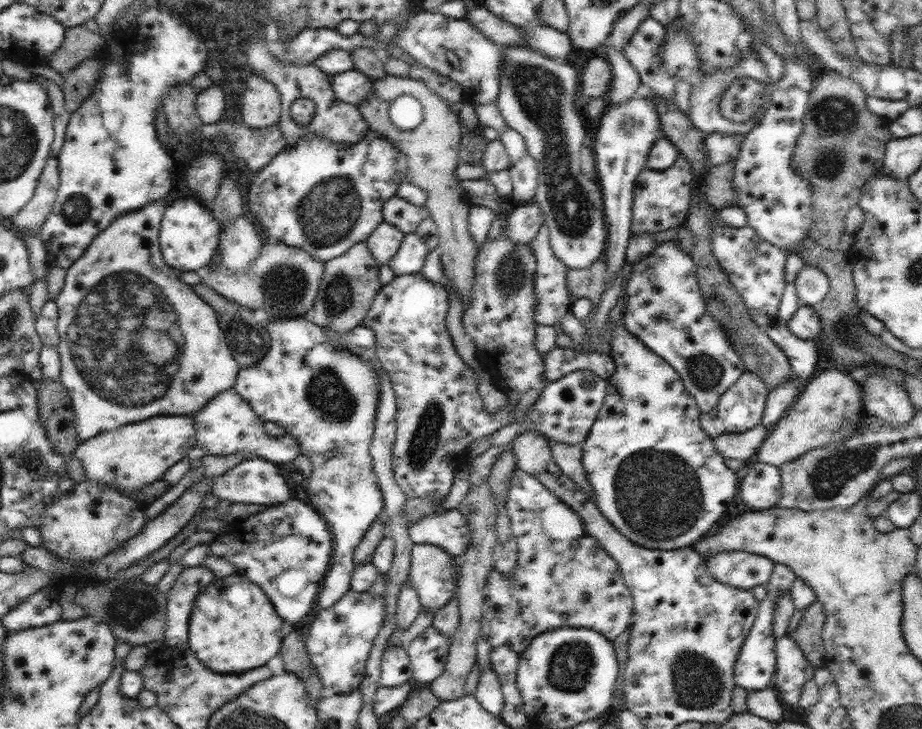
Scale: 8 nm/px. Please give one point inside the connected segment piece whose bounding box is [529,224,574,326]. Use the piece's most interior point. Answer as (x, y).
(551, 287)

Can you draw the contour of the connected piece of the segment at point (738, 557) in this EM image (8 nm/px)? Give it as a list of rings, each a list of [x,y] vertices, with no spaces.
[[[722,552],[705,560],[706,570],[718,582],[749,590],[768,583],[775,562],[750,552]]]

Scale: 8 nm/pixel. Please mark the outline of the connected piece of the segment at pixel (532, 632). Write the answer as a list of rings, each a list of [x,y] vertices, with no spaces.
[[[521,469],[511,478],[505,505],[518,543],[517,563],[511,576],[490,571],[481,635],[492,648],[508,645],[518,654],[538,634],[561,626],[592,628],[613,642],[632,623],[633,598],[617,562],[586,532],[580,515]]]

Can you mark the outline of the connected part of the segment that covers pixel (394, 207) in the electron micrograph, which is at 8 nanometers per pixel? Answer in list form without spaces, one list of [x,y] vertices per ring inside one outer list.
[[[398,195],[387,201],[382,210],[383,220],[397,226],[404,234],[414,232],[423,218],[430,217],[426,206],[414,206]]]

